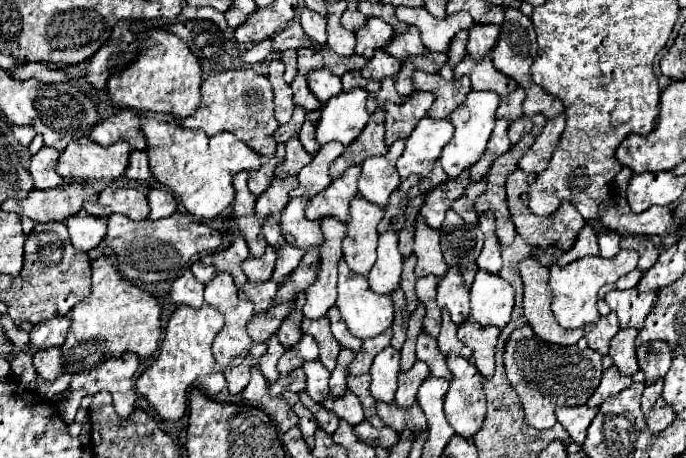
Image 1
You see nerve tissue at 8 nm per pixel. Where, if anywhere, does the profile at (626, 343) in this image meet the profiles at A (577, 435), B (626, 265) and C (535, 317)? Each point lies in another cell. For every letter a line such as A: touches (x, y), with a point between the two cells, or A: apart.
A: apart
B: apart
C: apart

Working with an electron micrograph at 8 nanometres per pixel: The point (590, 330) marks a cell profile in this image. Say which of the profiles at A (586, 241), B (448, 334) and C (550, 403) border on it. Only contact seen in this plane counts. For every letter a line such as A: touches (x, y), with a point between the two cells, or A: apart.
A: apart
B: apart
C: touches (595, 350)

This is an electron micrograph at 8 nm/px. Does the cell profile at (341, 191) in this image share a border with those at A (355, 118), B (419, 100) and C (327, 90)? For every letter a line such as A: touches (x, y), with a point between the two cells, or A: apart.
A: apart
B: apart
C: apart

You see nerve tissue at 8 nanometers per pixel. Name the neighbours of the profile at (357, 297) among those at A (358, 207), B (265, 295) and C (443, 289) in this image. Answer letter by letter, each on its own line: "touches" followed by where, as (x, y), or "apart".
A: touches (351, 270)
B: apart
C: apart

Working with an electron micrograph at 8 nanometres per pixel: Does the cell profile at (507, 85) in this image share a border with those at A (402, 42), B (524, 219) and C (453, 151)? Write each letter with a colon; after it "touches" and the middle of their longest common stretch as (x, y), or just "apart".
A: apart
B: apart
C: touches (486, 90)

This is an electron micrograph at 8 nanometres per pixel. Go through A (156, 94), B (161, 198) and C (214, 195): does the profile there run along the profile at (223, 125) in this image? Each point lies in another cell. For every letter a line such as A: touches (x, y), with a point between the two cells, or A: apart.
A: touches (198, 105)
B: apart
C: touches (218, 133)

